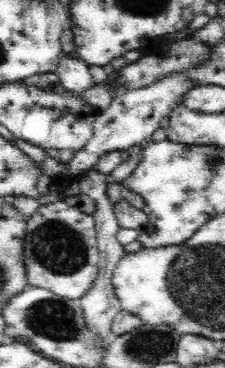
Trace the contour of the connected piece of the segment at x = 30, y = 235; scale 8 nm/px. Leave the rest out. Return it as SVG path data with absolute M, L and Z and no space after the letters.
M64 201L54 204L40 205L34 216L27 222L27 234L22 245L22 260L25 268L25 280L28 288L37 287L48 290L56 297L80 299L91 290L98 270L100 270L100 249L98 249L97 229L95 219L90 214L82 214L77 208Z

